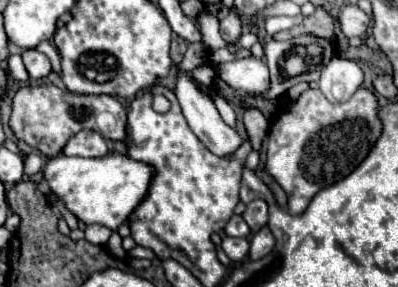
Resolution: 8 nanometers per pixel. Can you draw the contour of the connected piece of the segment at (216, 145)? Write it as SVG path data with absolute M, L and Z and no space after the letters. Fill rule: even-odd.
M178 70L178 74L176 74L174 94L176 94L176 98L178 98L180 106L182 106L182 112L184 112L184 118L188 120L188 126L190 126L192 132L206 144L208 150L212 150L212 152L218 154L218 156L226 156L226 154L232 154L232 152L242 144L242 138L238 136L238 132L236 132L234 128L230 128L230 126L222 120L222 116L220 116L218 108L214 106L212 98L210 98L210 96L196 84L196 80L194 80L192 76L188 76L184 70Z

